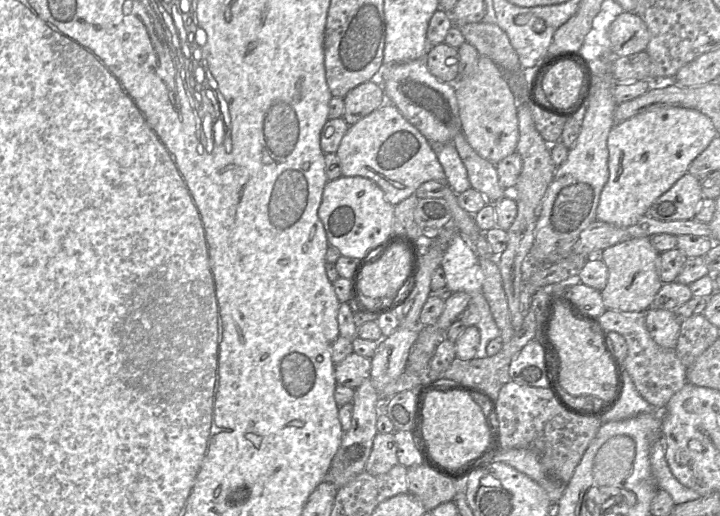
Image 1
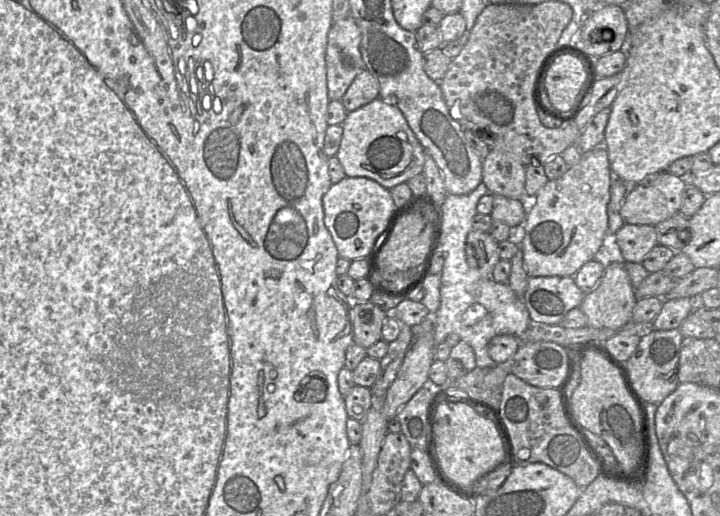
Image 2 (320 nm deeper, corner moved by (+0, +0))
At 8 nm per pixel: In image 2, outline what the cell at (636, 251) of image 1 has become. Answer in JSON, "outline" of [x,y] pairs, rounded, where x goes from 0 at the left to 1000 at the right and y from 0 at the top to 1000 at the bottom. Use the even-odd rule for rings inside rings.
{"outline":[[[849,510],[839,525],[831,552],[811,574],[806,599],[817,618],[817,632],[860,638],[878,620],[885,578],[868,521],[868,510]]]}

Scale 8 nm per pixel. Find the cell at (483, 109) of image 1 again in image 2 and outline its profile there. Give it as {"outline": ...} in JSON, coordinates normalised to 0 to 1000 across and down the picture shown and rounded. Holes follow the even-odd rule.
{"outline":[[[681,291],[669,312],[669,353],[685,378],[732,390],[729,322],[707,297]]]}

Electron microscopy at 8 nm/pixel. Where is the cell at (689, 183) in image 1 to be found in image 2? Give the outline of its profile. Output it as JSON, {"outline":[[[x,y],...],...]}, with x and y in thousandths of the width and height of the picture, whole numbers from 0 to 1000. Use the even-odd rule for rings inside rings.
{"outline":[[[929,333],[904,337],[875,366],[865,390],[861,415],[869,434],[911,438],[943,411],[949,372],[954,364],[951,345],[940,343]]]}

